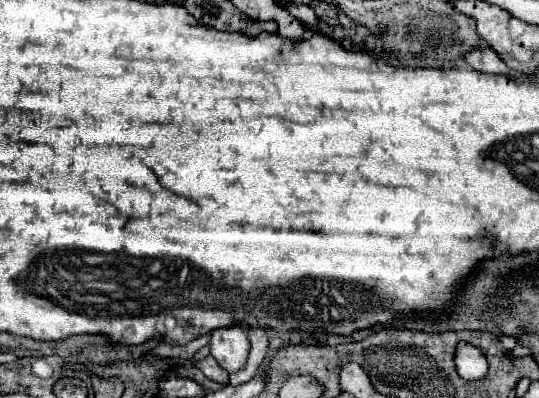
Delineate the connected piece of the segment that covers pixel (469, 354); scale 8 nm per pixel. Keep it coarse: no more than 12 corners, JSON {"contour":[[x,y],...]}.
{"contour":[[457,346],[457,372],[465,380],[481,380],[487,360],[477,346]]}

